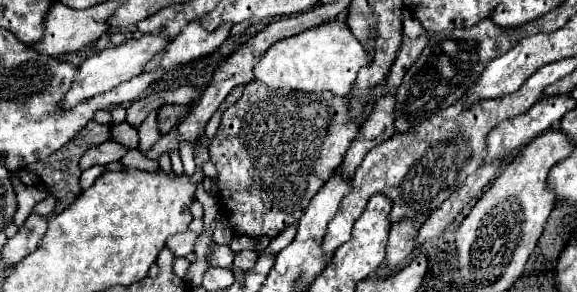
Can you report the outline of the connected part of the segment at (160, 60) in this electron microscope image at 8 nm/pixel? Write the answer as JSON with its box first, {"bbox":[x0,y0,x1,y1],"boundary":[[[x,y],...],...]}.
{"bbox":[144,19,232,71],"boundary":[[[194,19],[192,23],[188,23],[182,33],[178,37],[174,37],[170,41],[170,45],[160,51],[148,65],[144,71],[156,71],[156,69],[172,69],[176,65],[184,65],[190,63],[202,55],[210,55],[212,51],[216,51],[226,37],[230,35],[232,23],[222,23],[218,29],[214,31],[206,31],[202,27],[200,19]]]}

